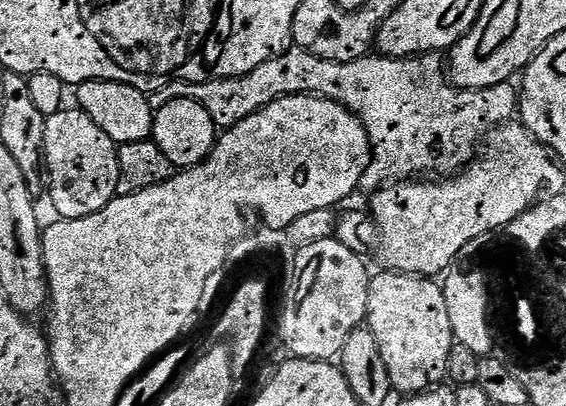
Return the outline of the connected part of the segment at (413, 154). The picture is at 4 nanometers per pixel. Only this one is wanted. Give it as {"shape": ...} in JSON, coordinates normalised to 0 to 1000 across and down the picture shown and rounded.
{"shape":[[[514,113],[511,126],[504,126],[495,140],[481,140],[473,150],[466,150],[466,160],[452,160],[452,170],[445,170],[445,180],[426,185],[426,190],[410,190],[408,195],[369,195],[366,204],[318,204],[304,202],[290,214],[281,214],[276,224],[263,227],[265,266],[274,276],[283,271],[290,259],[297,259],[297,249],[311,249],[313,244],[337,244],[353,259],[360,259],[360,268],[367,268],[367,278],[375,288],[380,315],[398,318],[413,313],[424,298],[431,298],[431,288],[445,288],[445,278],[452,278],[459,268],[466,268],[466,259],[481,259],[484,244],[498,244],[504,234],[567,234],[571,244],[585,244],[604,261],[613,264],[627,288],[643,308],[643,318],[650,328],[654,352],[654,401],[650,416],[643,421],[643,433],[638,436],[634,463],[643,473],[659,475],[673,468],[693,448],[717,446],[737,436],[795,436],[807,429],[811,421],[830,409],[841,382],[841,360],[837,362],[837,340],[857,335],[860,325],[880,310],[882,303],[890,303],[910,291],[912,276],[919,264],[919,234],[912,222],[906,202],[885,204],[883,209],[869,209],[855,219],[841,219],[839,224],[820,224],[813,214],[804,214],[792,202],[792,175],[784,163],[784,145],[779,133],[740,135],[730,145],[678,145],[673,135],[661,131],[643,145],[629,150],[615,150],[613,155],[595,155],[594,150],[580,150],[572,140],[558,140],[551,131],[544,131],[537,121]]]}

